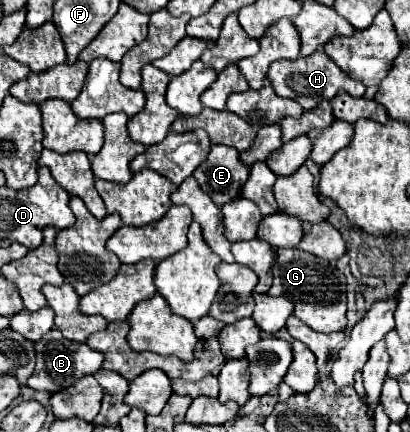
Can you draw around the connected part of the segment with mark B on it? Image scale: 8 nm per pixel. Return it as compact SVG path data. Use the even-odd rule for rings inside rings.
M57 328L49 330L39 342L35 342L35 354L37 354L37 366L33 376L27 380L27 386L33 390L47 390L47 392L59 392L71 384L75 384L79 378L95 374L103 366L103 354L91 350L87 344L71 342L59 334Z

